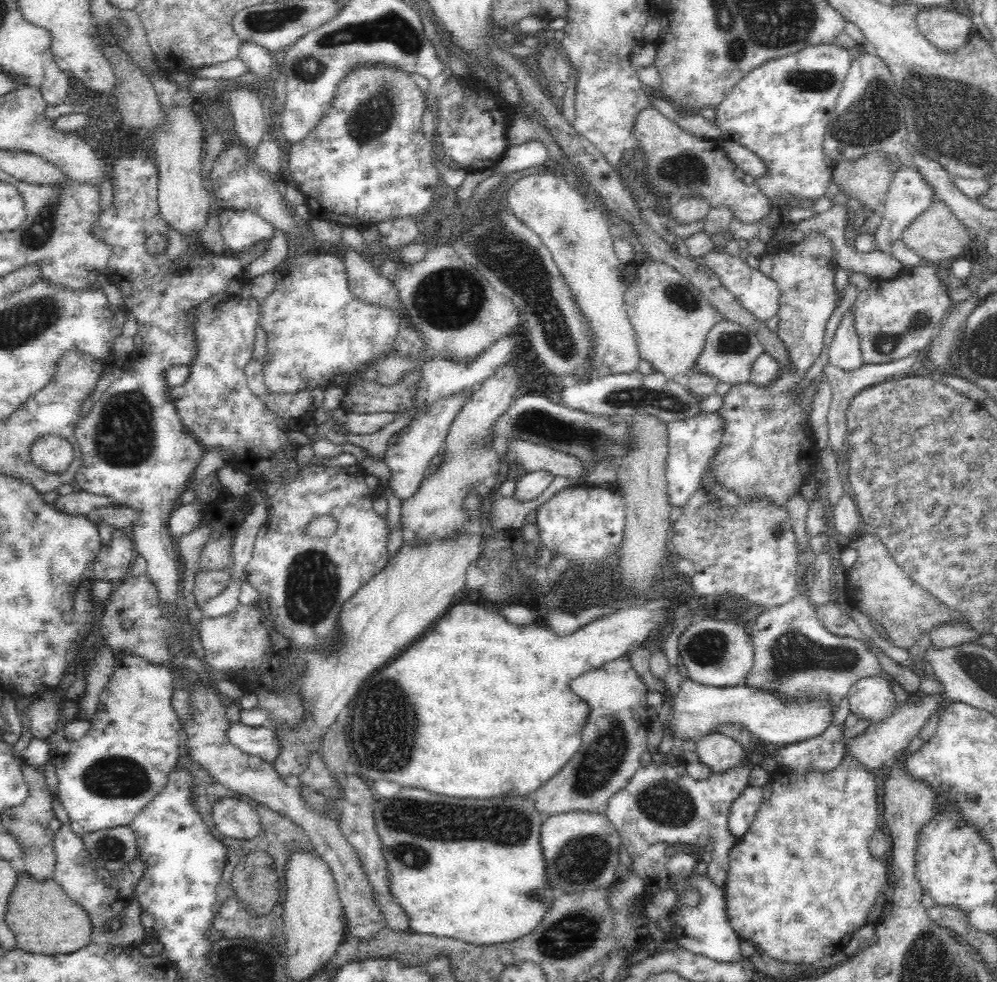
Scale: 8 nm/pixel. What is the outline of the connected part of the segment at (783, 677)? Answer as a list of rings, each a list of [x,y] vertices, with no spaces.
[[[806,575],[800,580],[802,592],[798,593],[790,602],[781,607],[764,609],[758,616],[750,617],[750,632],[753,636],[754,660],[752,670],[747,674],[746,680],[742,684],[760,690],[761,692],[776,693],[781,700],[787,702],[814,702],[822,700],[829,704],[833,710],[833,716],[839,710],[839,705],[844,698],[847,698],[853,684],[864,678],[872,676],[881,668],[878,666],[876,658],[866,649],[864,640],[856,640],[850,637],[840,637],[831,633],[816,617],[816,609],[809,602],[810,588],[813,582],[806,580]]]

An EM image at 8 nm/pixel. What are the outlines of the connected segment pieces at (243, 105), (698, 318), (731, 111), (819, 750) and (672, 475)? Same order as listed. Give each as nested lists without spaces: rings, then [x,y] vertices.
[[[245,87],[230,89],[228,106],[234,119],[234,132],[244,150],[253,152],[262,142],[266,130],[266,118],[260,98],[254,90]]]
[[[647,258],[644,264],[636,265],[636,277],[636,281],[624,288],[623,299],[627,317],[636,333],[639,356],[642,361],[650,363],[653,370],[664,374],[668,380],[684,380],[691,375],[700,357],[708,332],[725,318],[688,281],[688,278],[673,266]]]
[[[833,43],[803,48],[794,54],[769,60],[761,67],[751,70],[715,107],[714,125],[720,128],[725,140],[734,141],[746,148],[764,162],[764,176],[755,178],[758,187],[773,207],[785,209],[788,205],[797,207],[802,201],[824,197],[834,168],[833,160],[822,151],[824,130],[834,113],[838,96],[847,72],[851,67],[848,49]]]
[[[839,725],[829,727],[823,735],[779,746],[778,768],[788,768],[800,775],[828,774],[845,760],[844,741]]]
[[[716,411],[698,413],[696,416],[667,424],[668,454],[665,475],[670,508],[684,508],[688,500],[696,494],[708,462],[720,444],[722,434],[724,434],[724,423]]]

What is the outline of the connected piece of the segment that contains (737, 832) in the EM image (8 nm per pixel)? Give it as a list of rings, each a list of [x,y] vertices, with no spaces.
[[[748,785],[744,788],[729,808],[727,820],[729,834],[738,838],[746,834],[762,804],[762,786]]]

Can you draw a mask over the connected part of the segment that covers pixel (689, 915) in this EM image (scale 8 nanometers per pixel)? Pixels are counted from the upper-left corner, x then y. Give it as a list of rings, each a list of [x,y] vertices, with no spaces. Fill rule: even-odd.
[[[692,874],[673,880],[674,893],[676,893],[676,905],[668,913],[672,926],[680,928],[680,936],[675,940],[678,946],[690,950],[694,954],[701,954],[712,960],[722,962],[738,962],[743,954],[736,945],[738,935],[732,931],[726,915],[726,895],[724,889],[716,886],[707,874]],[[687,890],[698,891],[698,904],[683,906],[679,900],[687,893]]]

